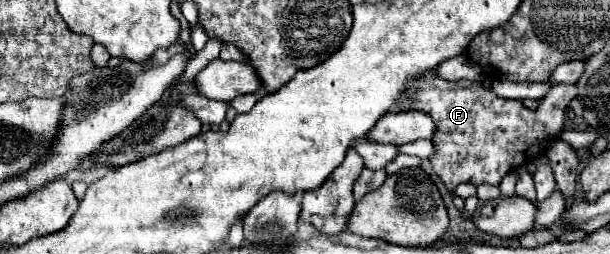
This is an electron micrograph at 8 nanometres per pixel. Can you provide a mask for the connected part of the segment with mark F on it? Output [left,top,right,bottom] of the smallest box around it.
[407,73,577,191]

